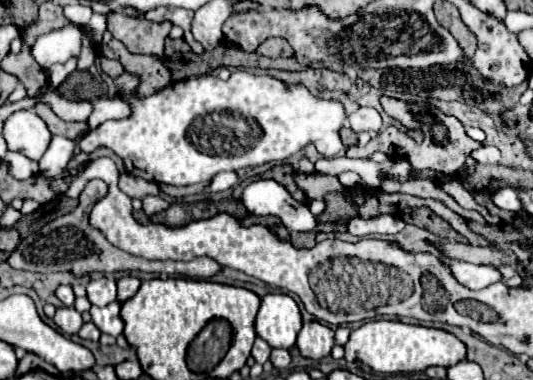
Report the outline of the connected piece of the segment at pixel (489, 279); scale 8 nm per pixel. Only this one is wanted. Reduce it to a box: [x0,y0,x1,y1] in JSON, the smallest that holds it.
[451,261,503,289]

